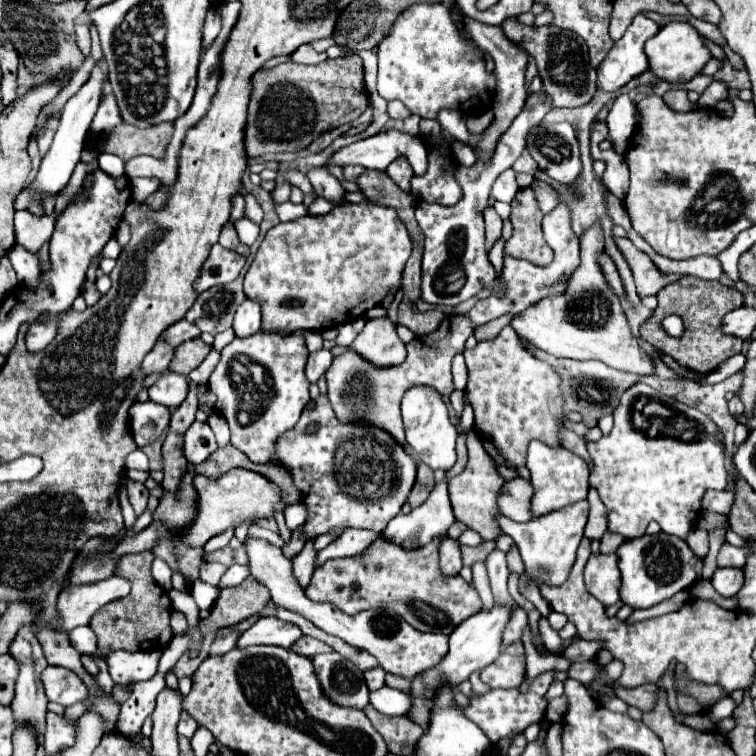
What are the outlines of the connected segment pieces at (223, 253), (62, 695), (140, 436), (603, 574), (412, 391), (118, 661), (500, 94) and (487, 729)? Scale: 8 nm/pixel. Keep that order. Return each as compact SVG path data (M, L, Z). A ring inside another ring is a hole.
M215 244L211 248L211 254L209 254L207 262L203 264L201 276L195 282L195 290L205 292L213 286L233 282L239 276L243 266L245 266L245 256L223 248L221 244Z
M47 666L41 674L41 682L43 682L49 702L71 706L87 698L85 684L79 680L79 676L75 676L75 672L69 672L67 668Z
M147 400L147 402L133 404L129 410L129 418L131 418L133 440L141 448L141 446L147 446L153 440L157 440L161 436L161 432L169 426L171 410L167 406Z
M593 554L585 566L587 590L605 606L619 600L619 566L615 554Z
M431 386L409 388L403 396L401 412L403 412L407 444L413 450L413 454L417 456L417 460L427 464L433 470L445 470L447 472L455 464L455 458L457 458L455 456L457 430L449 422L449 412L447 412L447 406L445 406L441 394L435 392L435 388L431 388Z
M141 650L141 652L111 652L107 656L107 666L113 682L135 684L139 680L149 680L157 672L161 650Z
M465 18L465 36L471 38L477 48L485 54L489 54L495 60L495 76L497 76L497 86L495 86L495 100L493 100L493 112L495 112L495 120L493 124L483 132L481 140L479 140L479 148L473 148L475 154L479 156L491 156L491 148L495 148L495 140L499 140L499 136L511 126L511 120L515 120L515 116L519 116L519 112L523 110L523 104L527 100L527 90L525 90L525 70L527 70L527 60L529 56L519 50L511 40L507 40L507 36L503 36L501 26L489 26L471 18Z
M543 672L543 674L539 674L537 678L533 678L529 682L529 688L525 692L521 692L519 688L509 688L509 690L491 690L491 692L487 692L483 696L471 698L469 706L461 708L461 712L471 722L475 722L487 734L487 738L491 740L491 744L495 746L499 740L513 738L515 734L525 732L527 726L539 724L545 718L545 706L547 706L545 692L547 692L549 684L553 682L553 674L555 672Z

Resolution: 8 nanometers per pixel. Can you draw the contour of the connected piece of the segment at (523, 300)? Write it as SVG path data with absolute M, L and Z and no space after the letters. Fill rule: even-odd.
M559 202L557 208L543 218L543 234L545 234L545 242L553 250L551 264L537 266L529 260L517 260L517 258L507 258L505 256L505 266L503 266L503 272L501 272L501 284L505 286L505 296L501 296L501 298L489 296L489 298L479 300L471 308L469 318L471 318L474 329L500 317L501 314L507 314L507 312L521 314L531 304L537 304L539 300L543 300L547 296L557 296L559 292L567 290L569 278L573 276L575 268L579 268L579 238L571 230L569 210L563 202Z

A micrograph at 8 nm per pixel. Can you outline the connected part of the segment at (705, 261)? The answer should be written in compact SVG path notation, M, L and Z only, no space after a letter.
M627 226L629 238L633 240L633 244L647 252L651 256L651 260L657 264L659 270L663 270L665 274L689 274L689 276L697 276L697 278L705 278L705 280L717 280L723 272L719 266L719 260L715 256L697 256L697 258L687 258L687 260L671 260L665 256L659 256L631 226Z

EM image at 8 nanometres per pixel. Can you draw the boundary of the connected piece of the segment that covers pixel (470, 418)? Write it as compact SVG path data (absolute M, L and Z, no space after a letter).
M464 394L464 405L465 408L463 410L462 416L460 418L461 426L463 428L463 433L468 433L472 430L474 425L474 412L468 401L467 395Z

